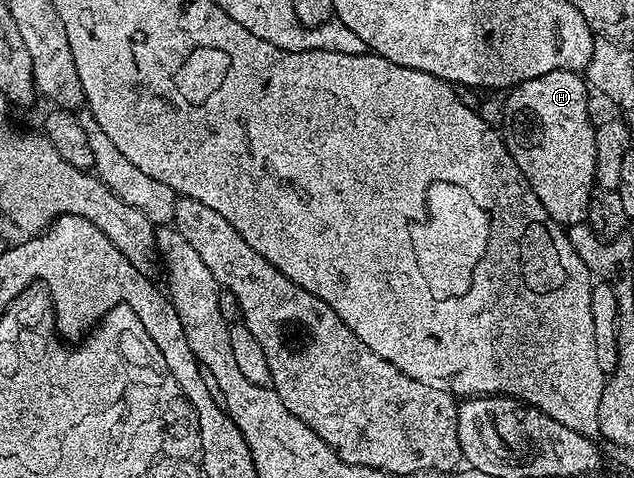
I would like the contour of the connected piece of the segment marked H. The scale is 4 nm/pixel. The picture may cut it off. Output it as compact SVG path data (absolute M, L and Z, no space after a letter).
M558 69L537 79L522 81L506 94L507 102L503 105L501 132L509 155L513 155L517 167L521 167L525 179L529 179L537 199L541 199L541 207L545 207L552 219L564 227L586 222L591 194L596 188L595 125L587 110L587 93L589 86L576 70Z

